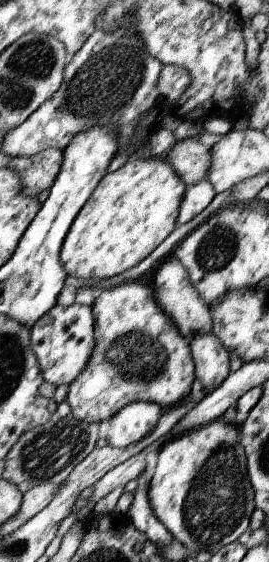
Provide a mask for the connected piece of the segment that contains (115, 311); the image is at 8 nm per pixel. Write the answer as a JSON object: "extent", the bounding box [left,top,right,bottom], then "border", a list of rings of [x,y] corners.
{"extent":[66,279,196,423],"border":[[[138,279],[136,281],[124,282],[119,284],[115,288],[109,288],[109,290],[103,290],[99,294],[99,298],[96,298],[92,305],[93,319],[94,319],[94,348],[87,362],[87,365],[83,368],[83,371],[71,382],[68,386],[68,394],[66,401],[69,403],[72,409],[72,416],[79,421],[85,423],[101,423],[103,420],[110,420],[115,414],[119,413],[126,405],[135,403],[136,401],[145,401],[147,403],[156,403],[162,407],[163,410],[169,410],[179,405],[183,400],[188,399],[190,391],[192,390],[193,382],[196,380],[194,374],[194,361],[191,355],[190,344],[183,337],[175,325],[175,322],[171,319],[169,314],[163,311],[163,308],[158,304],[155,298],[155,290],[150,285],[143,285]]]}

